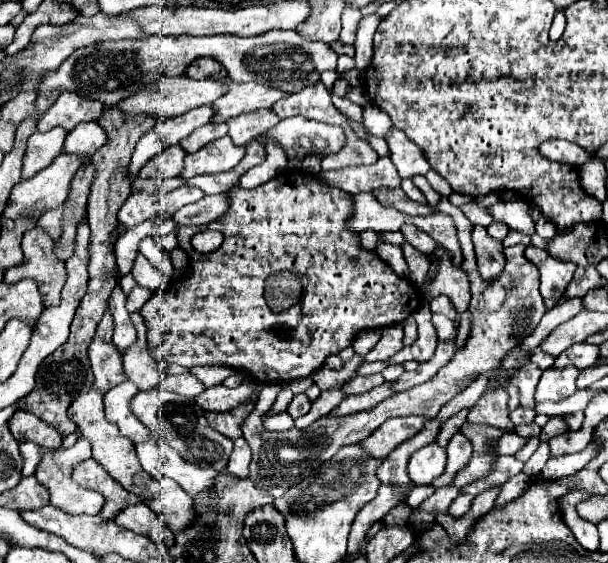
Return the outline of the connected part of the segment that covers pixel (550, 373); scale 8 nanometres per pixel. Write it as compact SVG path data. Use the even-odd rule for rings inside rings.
M574 365L546 369L536 389L536 401L562 401L570 397L576 391L578 373L580 369Z

